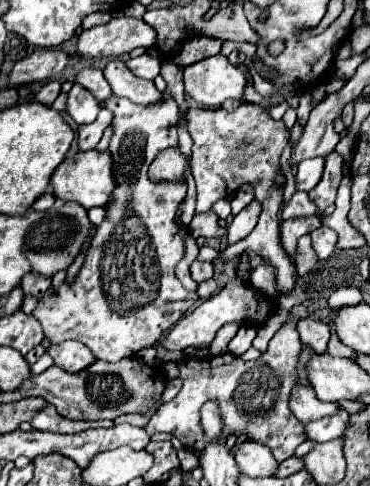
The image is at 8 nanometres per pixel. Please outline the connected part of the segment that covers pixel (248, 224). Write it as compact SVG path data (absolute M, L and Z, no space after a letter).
M254 200L238 216L234 216L232 222L228 224L228 228L226 228L228 244L236 244L244 236L248 236L254 230L254 226L258 222L258 216L260 216L260 204Z

